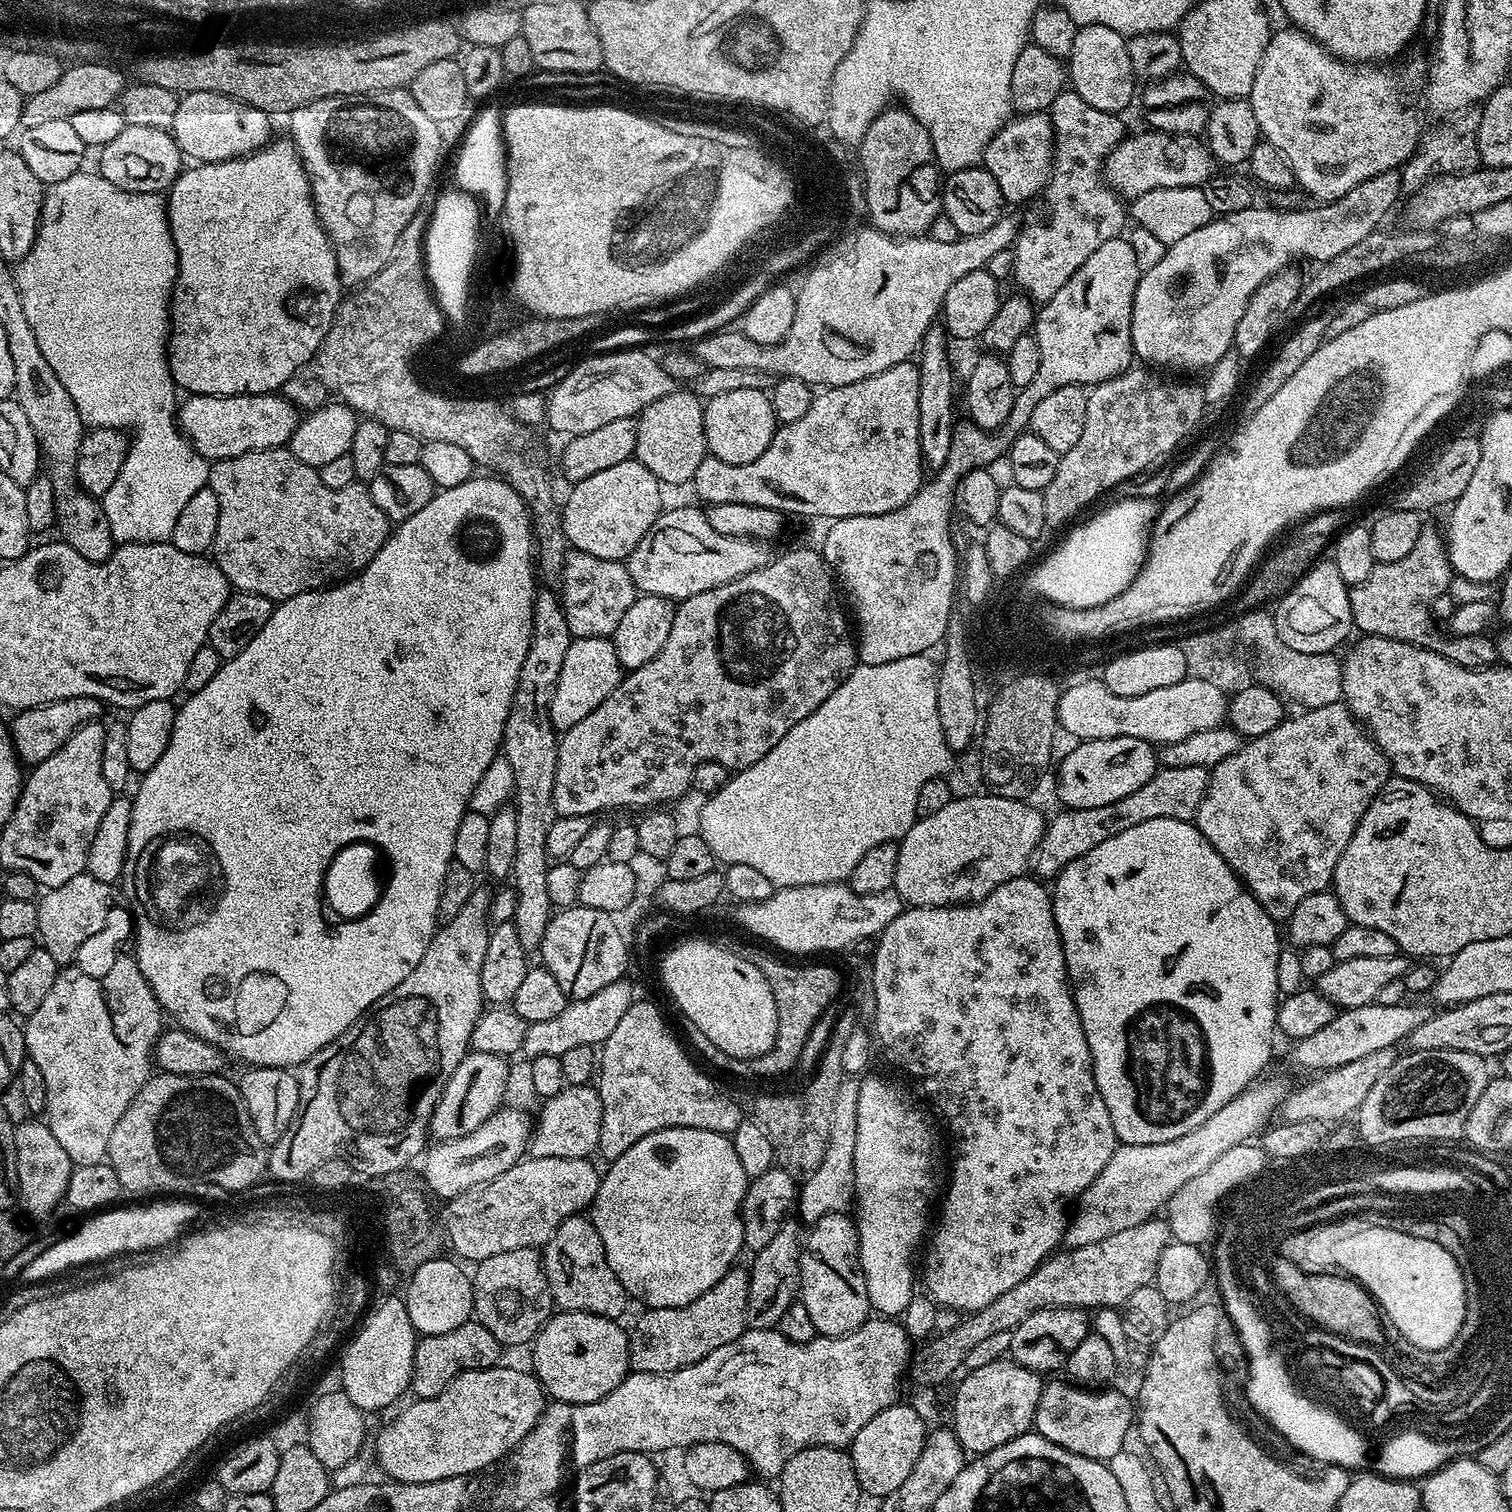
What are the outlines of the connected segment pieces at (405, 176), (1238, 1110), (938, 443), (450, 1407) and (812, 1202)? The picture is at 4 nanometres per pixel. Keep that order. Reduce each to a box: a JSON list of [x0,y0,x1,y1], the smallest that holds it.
[[287,88,441,286],[1063,1080,1286,1249],[918,326,958,470],[376,1368,546,1482],[796,1078,860,1224]]

